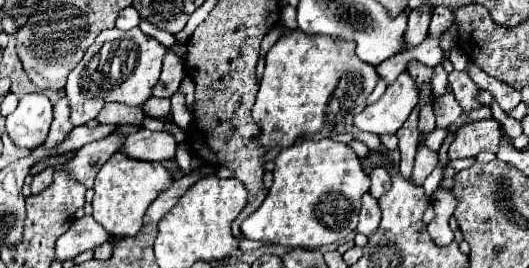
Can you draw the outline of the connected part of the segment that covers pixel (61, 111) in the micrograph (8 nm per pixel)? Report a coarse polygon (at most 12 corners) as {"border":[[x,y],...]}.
{"border":[[63,96],[53,104],[53,124],[45,146],[57,140],[73,128],[69,120],[69,102]]}

